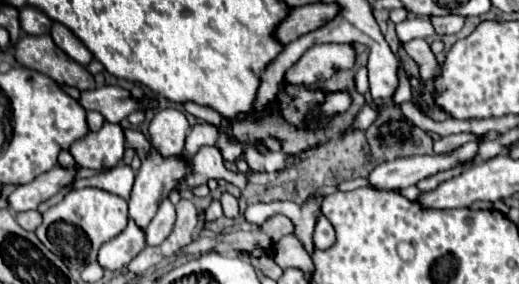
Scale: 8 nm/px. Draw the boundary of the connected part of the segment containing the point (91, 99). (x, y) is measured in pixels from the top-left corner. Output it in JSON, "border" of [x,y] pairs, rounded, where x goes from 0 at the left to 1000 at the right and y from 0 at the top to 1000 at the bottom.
{"border":[[[197,303],[181,317],[162,317],[154,324],[150,359],[162,373],[162,387],[189,387],[204,423],[224,437],[231,437],[258,387],[297,373],[297,359],[285,345],[277,345],[277,359],[262,359],[247,331],[247,317],[227,303]]]}

